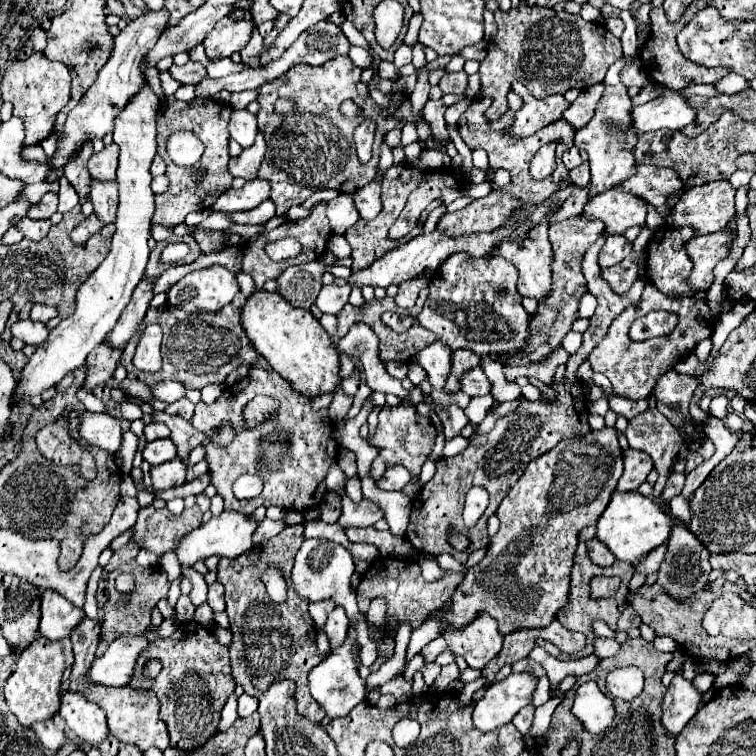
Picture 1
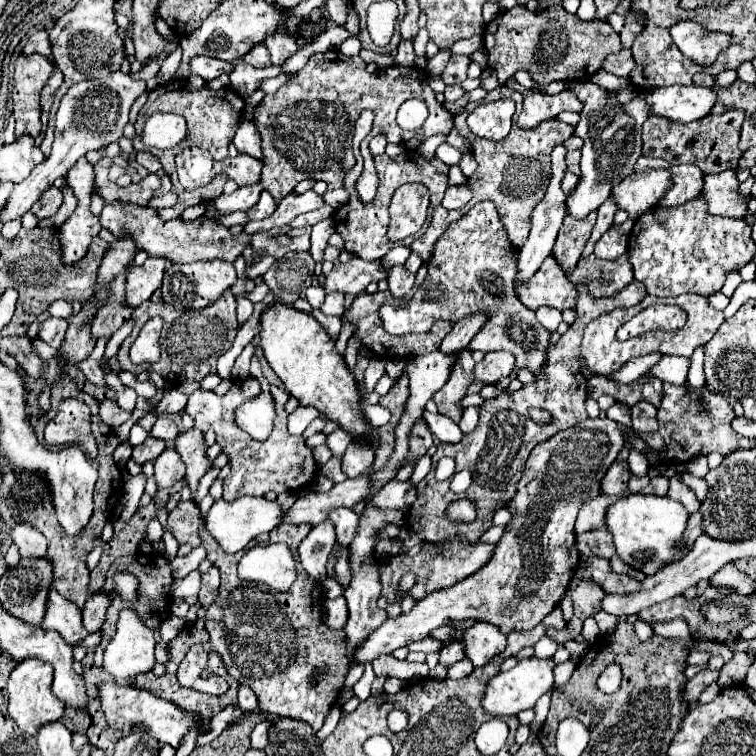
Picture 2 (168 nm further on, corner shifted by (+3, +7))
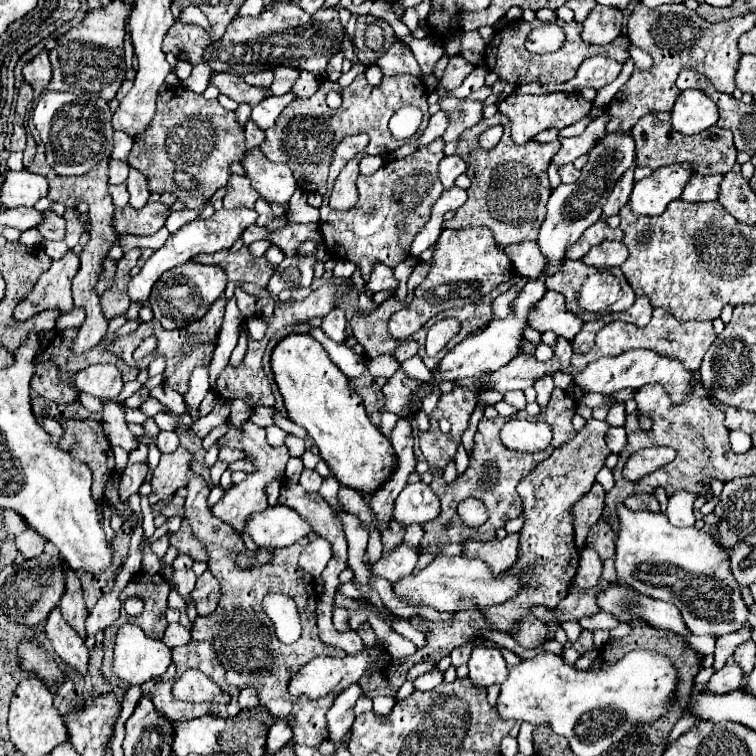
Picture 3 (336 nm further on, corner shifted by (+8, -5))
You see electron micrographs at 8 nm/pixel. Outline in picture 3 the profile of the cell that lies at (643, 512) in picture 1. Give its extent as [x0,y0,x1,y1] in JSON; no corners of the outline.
[616,504,748,636]

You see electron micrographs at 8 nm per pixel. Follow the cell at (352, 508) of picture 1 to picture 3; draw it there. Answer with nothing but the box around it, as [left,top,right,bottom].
[394,482,440,526]

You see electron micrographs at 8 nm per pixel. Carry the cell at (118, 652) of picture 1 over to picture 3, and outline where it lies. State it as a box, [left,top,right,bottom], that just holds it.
[112,624,172,684]

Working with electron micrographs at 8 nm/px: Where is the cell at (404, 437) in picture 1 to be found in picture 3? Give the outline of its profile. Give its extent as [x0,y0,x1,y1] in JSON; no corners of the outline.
[382,368,422,416]

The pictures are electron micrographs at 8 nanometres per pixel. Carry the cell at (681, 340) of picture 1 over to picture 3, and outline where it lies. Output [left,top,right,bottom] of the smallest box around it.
[572,308,716,370]

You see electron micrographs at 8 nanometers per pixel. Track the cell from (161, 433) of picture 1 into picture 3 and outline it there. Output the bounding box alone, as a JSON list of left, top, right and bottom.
[156,432,178,452]

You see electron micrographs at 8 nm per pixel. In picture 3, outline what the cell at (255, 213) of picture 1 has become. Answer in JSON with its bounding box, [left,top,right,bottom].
[256,198,274,226]

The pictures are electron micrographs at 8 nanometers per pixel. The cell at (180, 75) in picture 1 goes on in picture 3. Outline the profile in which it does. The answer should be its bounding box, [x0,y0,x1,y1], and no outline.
[212,74,270,106]

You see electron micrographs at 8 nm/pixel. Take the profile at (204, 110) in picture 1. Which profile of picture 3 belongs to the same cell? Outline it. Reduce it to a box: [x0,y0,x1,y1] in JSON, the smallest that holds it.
[128,84,244,208]

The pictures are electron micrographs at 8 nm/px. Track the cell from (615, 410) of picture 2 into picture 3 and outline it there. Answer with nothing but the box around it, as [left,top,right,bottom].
[606,428,626,454]

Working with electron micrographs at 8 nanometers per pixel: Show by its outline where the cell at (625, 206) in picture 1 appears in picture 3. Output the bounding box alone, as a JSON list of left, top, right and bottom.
[630,164,692,216]

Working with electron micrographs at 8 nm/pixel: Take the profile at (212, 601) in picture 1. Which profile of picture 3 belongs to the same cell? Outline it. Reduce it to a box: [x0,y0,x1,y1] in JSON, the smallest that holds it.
[192,570,220,616]

